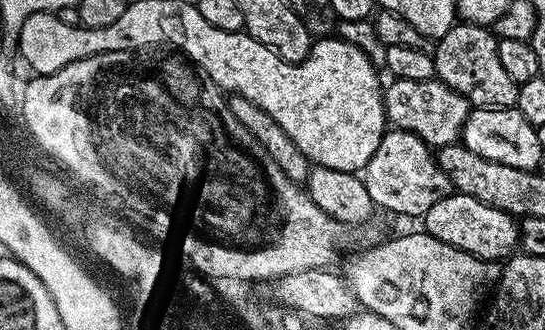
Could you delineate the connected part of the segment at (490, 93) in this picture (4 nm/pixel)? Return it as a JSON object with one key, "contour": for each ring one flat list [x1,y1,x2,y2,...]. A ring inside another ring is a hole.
{"contour":[[456,22,449,33,445,33,445,37,438,39,435,44,435,78,449,85,449,89,461,93,461,97,465,97,472,108,514,107,519,96,519,84,501,66,498,44,494,30,472,23]]}

